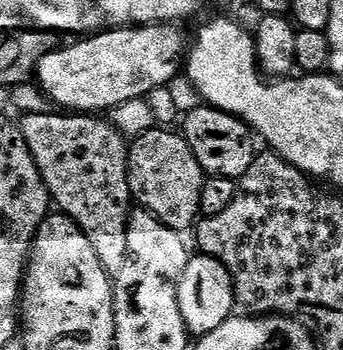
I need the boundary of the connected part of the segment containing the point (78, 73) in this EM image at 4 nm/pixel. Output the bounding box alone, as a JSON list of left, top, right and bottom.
[37,24,185,114]

